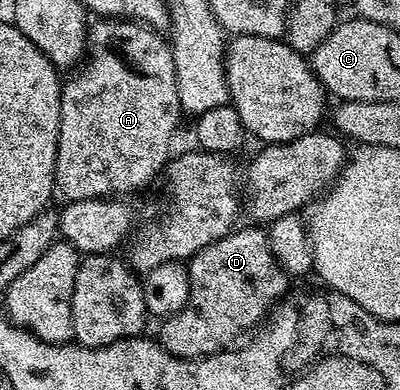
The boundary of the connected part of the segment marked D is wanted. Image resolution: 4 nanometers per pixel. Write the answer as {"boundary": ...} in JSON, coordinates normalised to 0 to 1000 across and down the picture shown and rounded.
{"boundary":[[[618,574],[618,582],[605,590],[605,585],[590,585],[578,592],[578,597],[565,600],[553,615],[543,615],[533,626],[523,626],[513,636],[503,636],[503,646],[493,646],[480,656],[468,672],[468,695],[473,697],[473,769],[463,779],[463,790],[453,790],[453,800],[443,800],[433,810],[405,818],[403,833],[408,836],[398,846],[398,859],[393,859],[393,874],[398,885],[410,887],[410,892],[425,903],[433,913],[445,918],[475,918],[480,923],[495,923],[500,918],[518,918],[525,908],[543,908],[550,897],[570,895],[580,885],[578,877],[588,864],[595,862],[605,846],[635,849],[640,838],[650,833],[675,808],[683,787],[720,751],[718,723],[723,723],[723,708],[710,697],[708,690],[693,677],[693,667],[683,656],[678,644],[678,628],[668,613],[665,587],[650,585],[638,574]]]}

